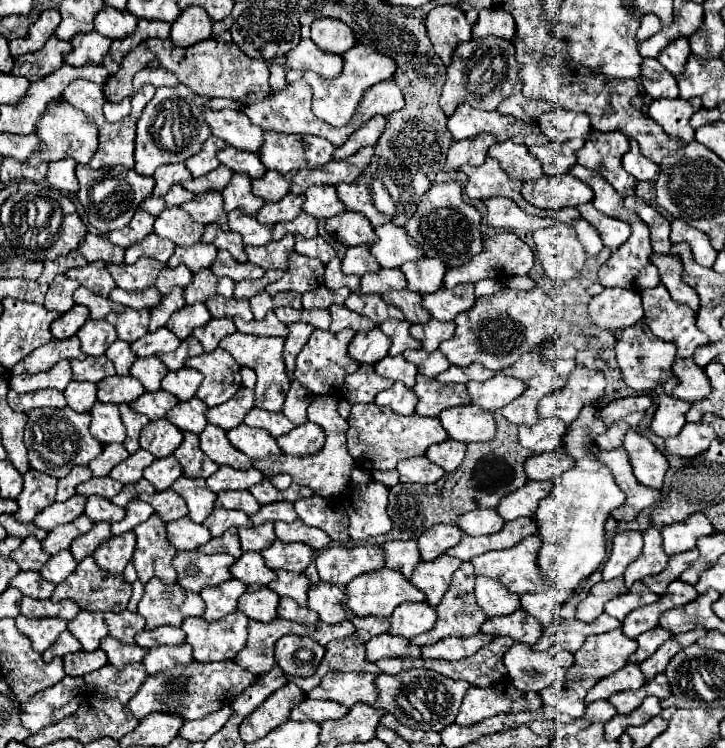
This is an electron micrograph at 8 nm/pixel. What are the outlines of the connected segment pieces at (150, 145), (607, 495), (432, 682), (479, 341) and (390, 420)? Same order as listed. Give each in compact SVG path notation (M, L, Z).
M179 84L175 88L159 88L155 92L155 98L145 106L139 122L137 122L137 140L135 140L135 172L143 176L153 176L155 168L161 164L175 164L185 162L191 154L195 154L201 148L201 142L209 138L209 126L205 126L205 120L201 118L203 108L223 110L223 108L239 108L233 100L221 100L213 98L205 106L195 104L195 94Z
M587 406L585 410L581 410L563 438L563 450L573 456L575 466L561 474L559 488L553 490L549 498L541 500L541 506L535 514L539 538L543 542L537 556L537 566L541 576L545 578L547 590L521 594L521 606L523 610L529 610L529 614L533 614L539 622L551 622L557 616L559 608L577 590L579 582L591 576L607 556L603 526L611 510L621 506L625 494L613 482L609 468L603 462L597 462L595 454L589 450L589 442L593 440L593 436L601 434L603 428L605 424L597 418L595 406Z
M419 668L419 670L405 670L395 676L379 674L375 678L375 686L377 686L377 700L373 702L375 708L391 712L407 728L441 732L445 726L455 722L461 700L471 684L465 680L451 680L443 674Z
M501 288L491 296L477 298L473 308L459 314L455 322L455 336L441 342L439 350L455 366L469 366L473 362L483 364L489 370L501 370L513 364L523 352L551 338L563 320L563 302L547 296L541 288L519 292Z
M355 404L349 416L347 430L347 446L349 454L355 458L355 464L363 470L391 470L399 460L411 456L423 456L431 444L447 440L447 432L437 418L429 416L399 416L391 408L383 408L377 404Z

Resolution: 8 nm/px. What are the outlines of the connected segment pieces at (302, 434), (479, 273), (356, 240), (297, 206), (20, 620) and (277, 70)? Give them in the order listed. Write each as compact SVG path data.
M307 422L303 426L297 426L295 430L291 430L289 434L277 436L275 438L281 452L289 454L289 456L311 456L315 452L319 452L325 444L325 432L321 426Z
M499 232L495 236L489 236L483 240L483 250L465 266L451 266L447 268L443 286L445 288L453 288L459 282L479 282L483 278L497 278L497 280L505 280L509 276L525 276L529 270L533 268L533 252L531 248L521 242L515 234L509 232Z
M349 210L329 218L325 230L345 246L359 246L359 244L371 246L377 240L371 222L359 212L349 212Z
M287 194L279 202L265 202L265 206L257 212L257 220L261 224L277 224L277 222L287 222L293 220L295 216L301 214L301 206L305 202L305 196L295 196Z
M17 616L17 628L23 636L27 636L33 644L33 650L37 652L45 652L55 640L57 636L67 628L67 622L61 618L25 618L25 616Z
M273 64L271 66L271 78L269 78L269 84L273 88L273 92L281 92L287 88L287 80L285 80L285 68L279 66L279 64Z

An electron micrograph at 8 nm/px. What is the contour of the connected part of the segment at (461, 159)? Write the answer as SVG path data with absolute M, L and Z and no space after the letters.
M483 134L481 138L473 138L473 140L453 142L449 152L447 152L445 170L457 170L457 168L461 168L465 164L471 164L471 166L483 164L489 146L493 146L495 142L497 140L491 134Z

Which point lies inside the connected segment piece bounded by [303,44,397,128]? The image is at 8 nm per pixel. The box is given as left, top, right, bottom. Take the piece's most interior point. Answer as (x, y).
(334, 101)

